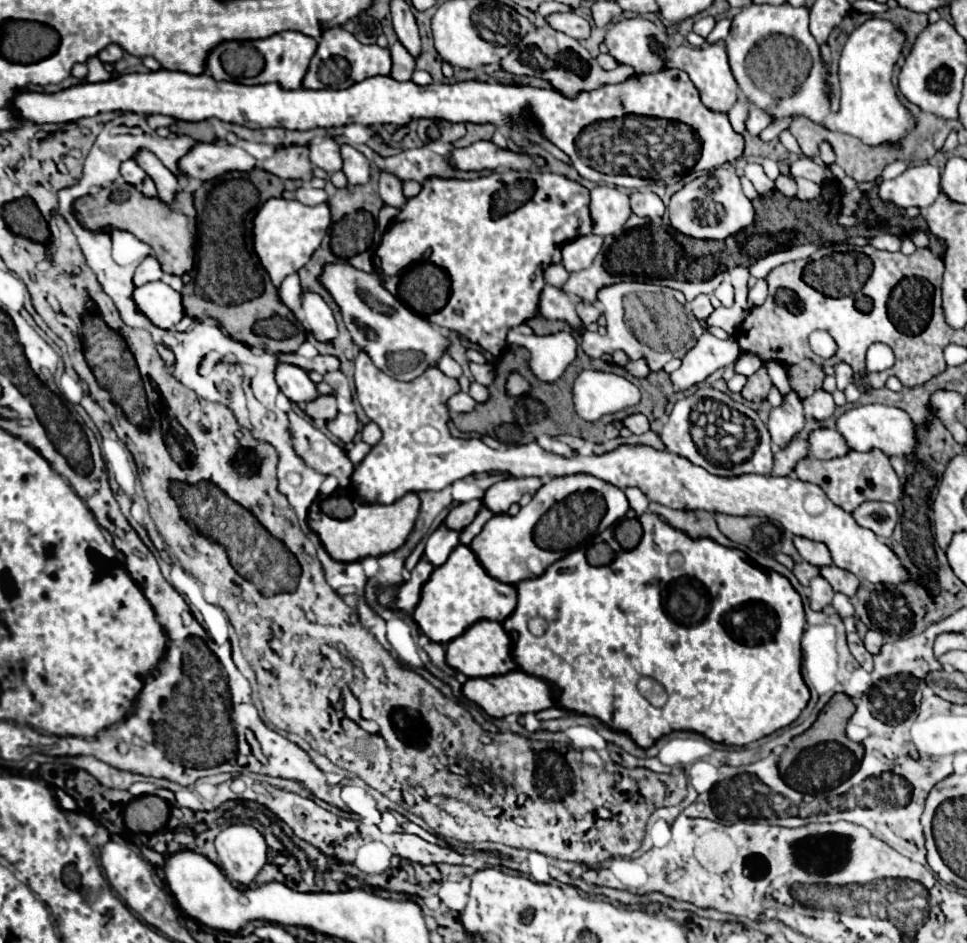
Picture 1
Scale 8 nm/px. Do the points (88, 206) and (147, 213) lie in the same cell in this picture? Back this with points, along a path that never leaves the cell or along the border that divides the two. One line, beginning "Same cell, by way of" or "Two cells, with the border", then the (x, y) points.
Same cell, by way of (118, 215)

